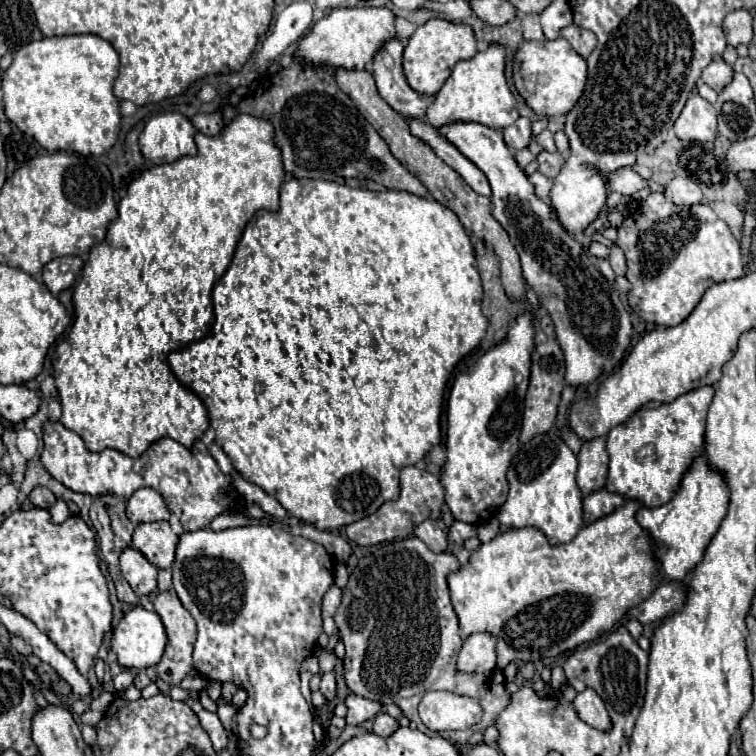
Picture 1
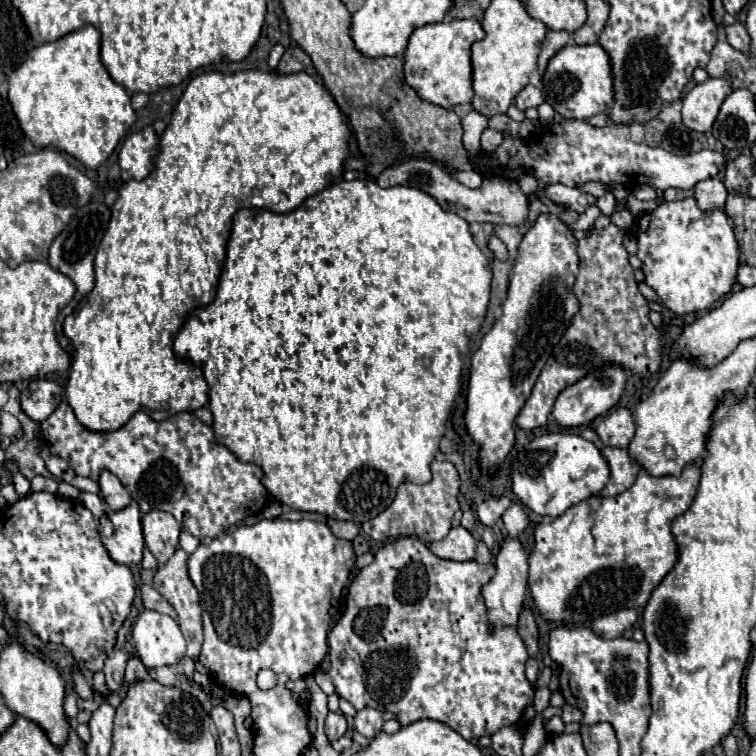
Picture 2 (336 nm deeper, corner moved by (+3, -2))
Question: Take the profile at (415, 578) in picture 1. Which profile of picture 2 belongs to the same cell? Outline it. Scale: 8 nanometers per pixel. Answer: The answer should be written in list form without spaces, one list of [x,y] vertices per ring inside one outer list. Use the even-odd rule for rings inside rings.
[[[402,537],[388,545],[384,545],[378,553],[374,563],[360,569],[360,573],[352,579],[348,587],[346,597],[346,613],[340,617],[340,621],[330,631],[330,649],[332,649],[332,661],[330,661],[330,677],[336,687],[336,693],[344,699],[348,699],[358,711],[364,707],[372,707],[378,711],[390,711],[396,715],[400,725],[410,725],[420,719],[436,719],[446,725],[450,725],[454,731],[458,731],[464,739],[480,739],[482,735],[494,735],[502,727],[516,725],[522,719],[522,713],[526,705],[534,699],[534,687],[528,683],[524,675],[524,665],[528,659],[526,645],[522,637],[518,635],[516,627],[492,627],[488,621],[488,611],[482,599],[482,587],[494,577],[496,569],[492,563],[480,565],[476,561],[448,561],[436,557],[420,539],[416,537]]]

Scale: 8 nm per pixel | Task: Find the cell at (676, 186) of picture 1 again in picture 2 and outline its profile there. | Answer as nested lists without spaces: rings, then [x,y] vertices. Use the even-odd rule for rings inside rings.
[[[704,179],[700,185],[694,187],[694,197],[700,205],[700,209],[710,211],[710,209],[722,209],[726,203],[728,189],[720,179]]]

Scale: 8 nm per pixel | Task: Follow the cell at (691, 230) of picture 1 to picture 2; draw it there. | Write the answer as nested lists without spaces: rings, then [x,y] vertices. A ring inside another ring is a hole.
[[[694,197],[662,201],[658,209],[638,219],[638,257],[644,263],[646,283],[678,315],[706,311],[726,297],[740,263],[738,243],[726,213],[720,209],[702,211]]]

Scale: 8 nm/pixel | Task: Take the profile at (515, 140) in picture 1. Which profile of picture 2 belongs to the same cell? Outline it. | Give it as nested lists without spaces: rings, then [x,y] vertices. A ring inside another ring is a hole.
[[[526,85],[518,95],[516,95],[516,105],[526,111],[528,107],[538,107],[544,103],[544,97],[542,97],[542,91],[534,85]]]

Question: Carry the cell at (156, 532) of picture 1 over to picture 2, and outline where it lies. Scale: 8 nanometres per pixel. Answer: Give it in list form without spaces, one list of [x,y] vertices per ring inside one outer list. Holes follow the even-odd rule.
[[[154,509],[142,517],[142,531],[146,549],[158,559],[158,563],[162,565],[168,561],[178,547],[180,535],[180,525],[174,515]]]

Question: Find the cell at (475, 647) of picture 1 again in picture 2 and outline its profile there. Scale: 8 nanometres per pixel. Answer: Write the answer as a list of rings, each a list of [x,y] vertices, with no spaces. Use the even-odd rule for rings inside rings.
[[[506,535],[498,553],[496,553],[496,575],[482,589],[484,601],[488,605],[488,617],[490,617],[492,625],[496,625],[496,627],[516,625],[518,615],[520,615],[522,605],[524,605],[526,587],[528,587],[528,551],[526,551],[524,543]]]

